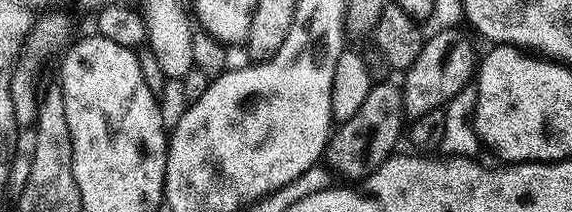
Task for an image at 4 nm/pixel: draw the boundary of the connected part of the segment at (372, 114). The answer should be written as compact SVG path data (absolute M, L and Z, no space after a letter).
M392 81L377 82L370 89L366 101L362 101L358 113L354 113L350 121L339 124L333 130L326 148L327 166L336 175L346 175L350 178L347 180L359 181L381 167L389 155L397 150L396 142L402 139L405 127L404 96L401 88L397 84L395 87Z

